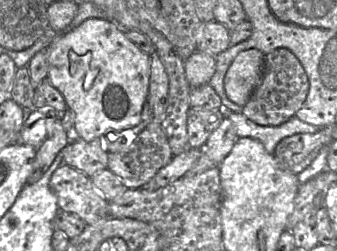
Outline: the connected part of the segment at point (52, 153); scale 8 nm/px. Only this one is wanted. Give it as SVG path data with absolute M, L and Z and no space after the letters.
M48 119L46 122L46 136L43 143L37 149L33 172L27 180L27 184L38 181L57 155L68 144L68 131L65 131L62 127L61 119Z

